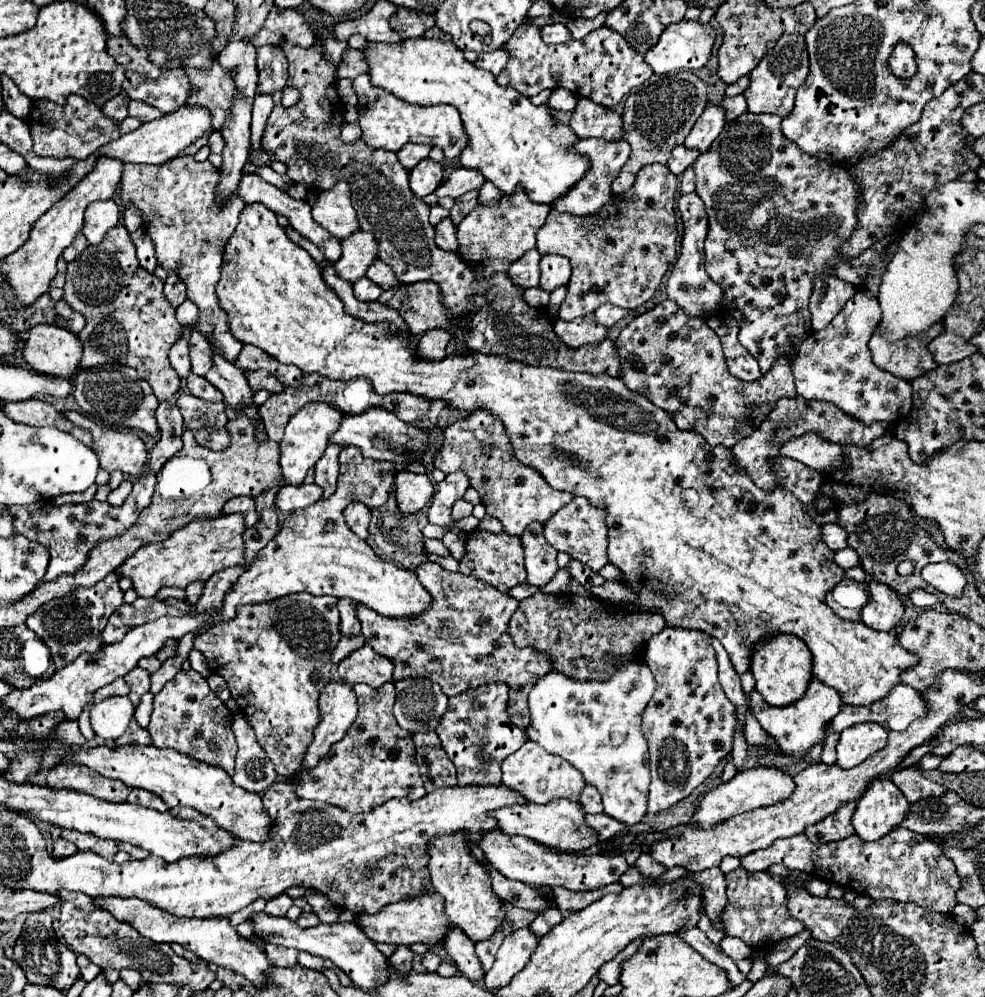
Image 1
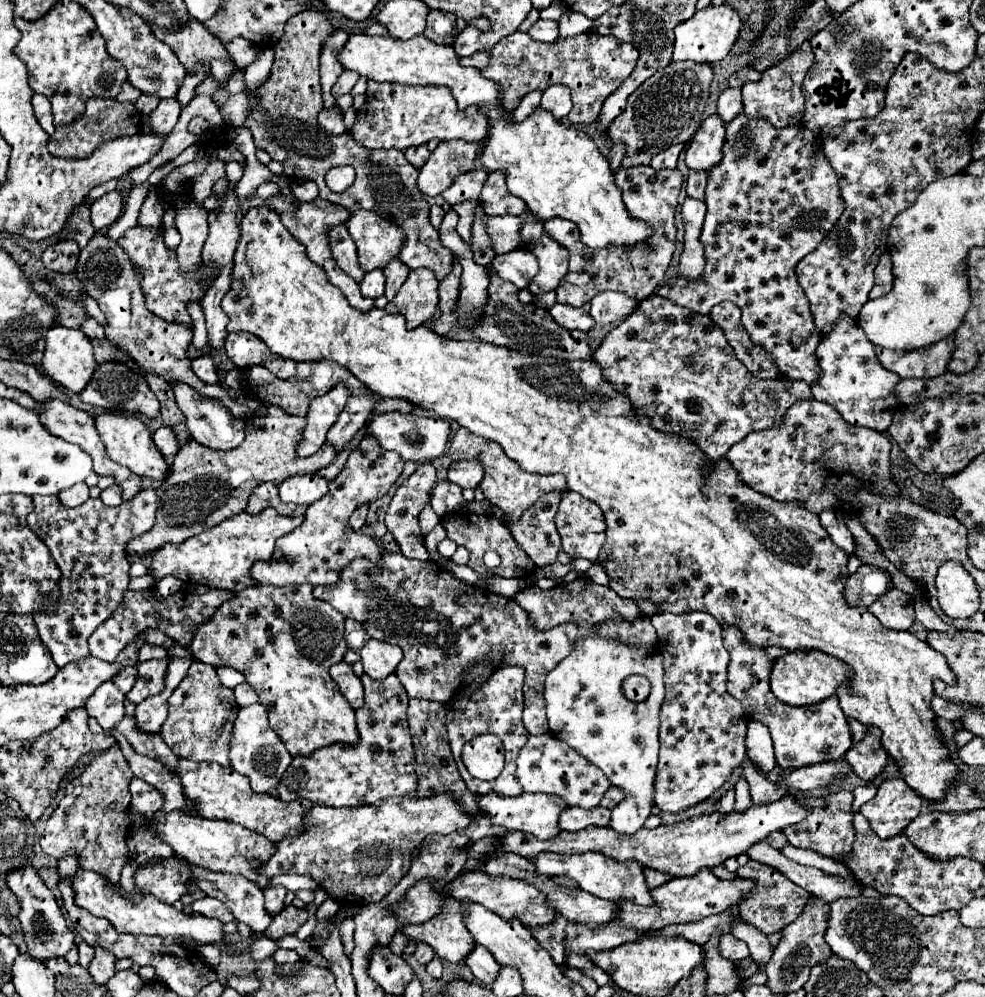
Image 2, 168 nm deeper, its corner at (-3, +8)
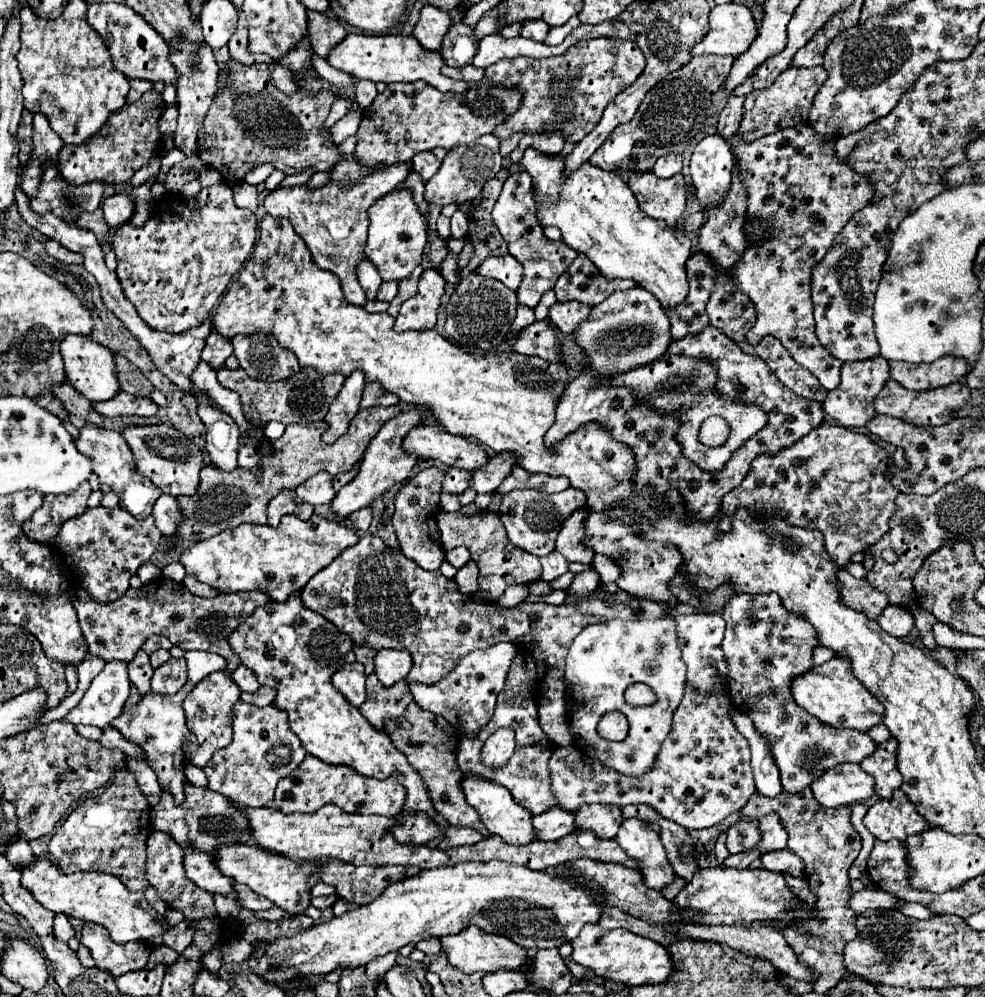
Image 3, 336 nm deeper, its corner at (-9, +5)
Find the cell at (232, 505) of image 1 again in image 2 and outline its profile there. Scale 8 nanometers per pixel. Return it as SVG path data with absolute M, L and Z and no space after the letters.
M261 483L261 485L257 485L253 489L245 511L255 515L255 513L259 513L259 511L263 511L267 507L275 507L279 515L291 515L295 511L295 505L287 505L287 503L283 503L279 499L277 485L273 485L273 483Z

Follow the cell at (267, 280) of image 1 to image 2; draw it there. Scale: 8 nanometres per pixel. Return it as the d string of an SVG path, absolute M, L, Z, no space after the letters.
M265 205L251 207L245 213L245 217L241 219L241 239L239 239L239 245L237 245L237 251L235 251L233 279L231 279L229 291L223 297L221 307L229 317L227 331L253 333L259 339L263 339L265 345L275 355L281 355L281 357L293 359L293 361L333 361L333 363L339 363L345 369L349 369L357 379L361 379L373 393L377 393L381 397L391 397L391 399L407 399L415 405L433 409L439 417L455 419L461 427L469 429L471 433L499 443L503 447L503 451L513 461L519 463L519 467L523 471L539 473L539 475L563 473L567 477L569 491L575 491L575 493L583 495L585 499L597 503L603 511L603 517L605 517L605 523L607 523L607 533L605 533L607 539L605 539L603 551L599 555L599 563L603 565L605 573L609 575L609 587L613 591L617 591L619 597L627 597L627 599L635 599L635 601L651 601L659 611L669 611L669 613L675 613L675 615L683 615L683 613L691 613L691 611L705 611L705 613L713 615L721 625L737 627L743 633L743 639L749 645L755 645L755 647L777 645L777 647L785 647L785 649L795 649L795 647L799 647L799 649L819 649L823 653L833 655L851 669L851 677L837 687L837 697L839 697L843 713L847 717L857 719L863 725L875 725L875 727L881 729L883 747L897 761L905 783L915 793L919 793L921 797L941 799L947 791L947 785L951 785L955 781L957 769L947 757L949 751L941 745L941 739L935 731L933 715L931 715L931 709L929 709L929 701L931 701L931 695L933 695L933 679L941 679L945 683L955 683L953 671L947 667L945 657L939 655L925 641L911 635L909 631L885 629L879 623L879 619L873 613L869 613L867 609L847 607L847 601L843 599L841 591L843 591L843 583L847 581L847 575L849 575L849 571L847 571L849 555L831 541L829 533L819 523L819 517L815 513L811 513L805 507L803 501L797 501L797 499L795 501L775 501L767 495L761 495L755 489L751 489L747 483L743 483L743 479L733 469L729 459L723 457L717 463L709 463L707 455L697 447L697 443L693 443L693 439L687 439L687 437L677 435L677 433L657 431L651 425L649 417L639 417L635 413L629 395L615 391L615 387L603 377L599 363L595 363L595 361L543 359L539 355L521 355L519 351L511 351L507 347L497 347L497 345L483 343L483 341L453 341L453 339L437 335L435 331L431 331L427 327L415 327L415 329L407 331L403 315L389 315L389 313L385 313L377 307L373 307L367 313L361 313L361 311L353 309L347 303L347 299L343 297L343 293L327 281L325 271L307 257L303 243L299 243L289 233L289 229L281 223L281 217L277 215L277 211L273 211Z

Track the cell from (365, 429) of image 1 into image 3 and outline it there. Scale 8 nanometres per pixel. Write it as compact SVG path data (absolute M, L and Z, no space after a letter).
M443 426L413 428L407 434L403 448L417 456L441 460L445 466L457 466L463 470L479 470L489 462L481 444L471 438L449 434Z

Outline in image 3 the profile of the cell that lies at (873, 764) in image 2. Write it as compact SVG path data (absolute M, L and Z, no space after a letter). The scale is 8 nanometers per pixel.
M889 738L879 744L879 748L865 758L865 762L861 762L861 768L875 778L879 798L893 798L893 792L903 782L897 770L897 740Z

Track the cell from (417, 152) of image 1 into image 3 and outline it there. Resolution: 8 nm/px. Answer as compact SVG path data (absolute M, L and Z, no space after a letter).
M421 152L421 154L417 154L411 162L413 162L413 170L415 170L425 182L431 180L431 178L437 174L439 166L441 166L441 162L433 156L433 152Z

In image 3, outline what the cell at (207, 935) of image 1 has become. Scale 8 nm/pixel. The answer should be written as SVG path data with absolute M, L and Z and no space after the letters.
M35 858L31 864L21 868L21 886L27 888L37 902L41 902L55 914L65 914L69 918L79 918L103 926L109 932L109 936L119 944L131 940L149 940L153 936L167 932L165 918L147 904L145 896L129 892L121 884L121 880L109 874L97 872L63 874L47 858Z

